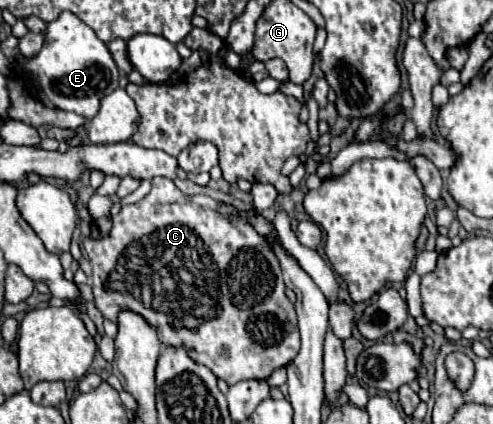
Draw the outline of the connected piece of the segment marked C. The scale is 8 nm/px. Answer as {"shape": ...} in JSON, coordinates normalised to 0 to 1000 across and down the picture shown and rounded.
{"shape":[[[318,417],[318,422],[310,422],[310,441],[306,441],[302,460],[294,460],[274,483],[245,488],[245,498],[237,507],[229,507],[229,540],[225,540],[221,559],[201,564],[201,568],[172,564],[168,583],[172,583],[172,592],[185,611],[185,630],[189,630],[193,719],[209,738],[209,748],[221,748],[225,757],[233,757],[241,729],[266,729],[266,733],[290,743],[302,757],[302,767],[310,767],[318,776],[323,804],[331,804],[335,814],[371,814],[400,856],[424,866],[436,880],[436,889],[456,894],[460,908],[477,908],[489,894],[542,894],[558,870],[586,861],[602,842],[602,833],[606,833],[602,738],[598,738],[598,719],[578,696],[574,634],[570,634],[562,601],[554,597],[546,573],[533,568],[533,559],[525,559],[525,550],[517,550],[517,540],[509,540],[509,531],[501,531],[501,521],[485,521],[485,512],[477,512],[477,502],[469,502],[469,493],[460,493],[456,483],[444,483],[436,469],[420,460],[375,465],[351,436],[347,422]]]}

